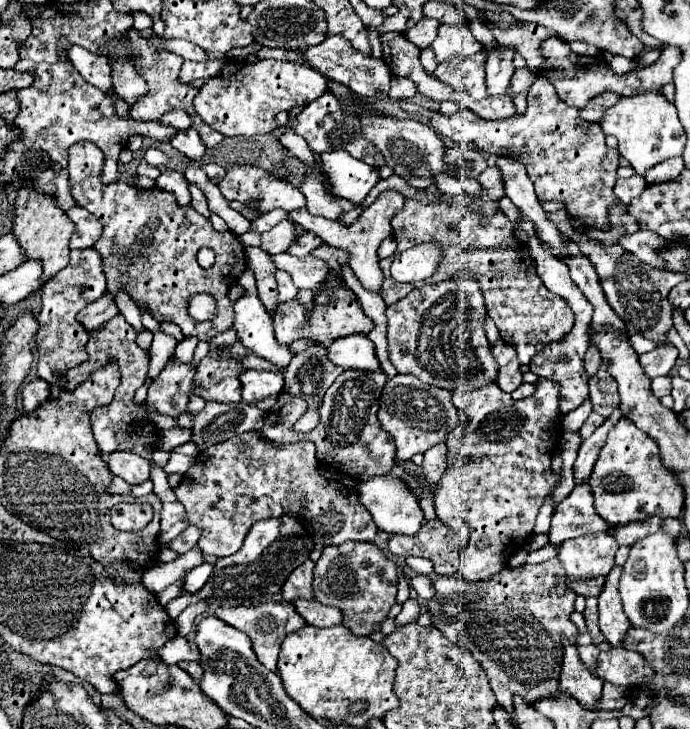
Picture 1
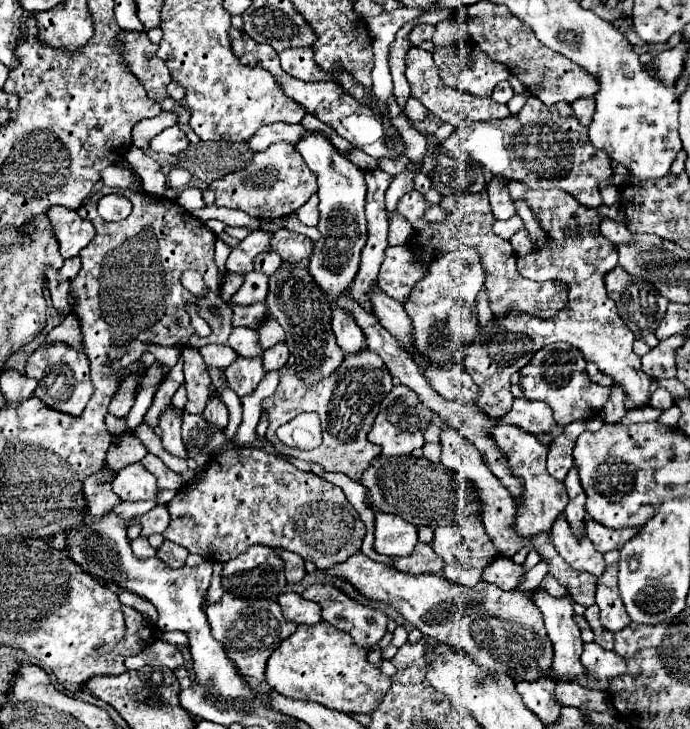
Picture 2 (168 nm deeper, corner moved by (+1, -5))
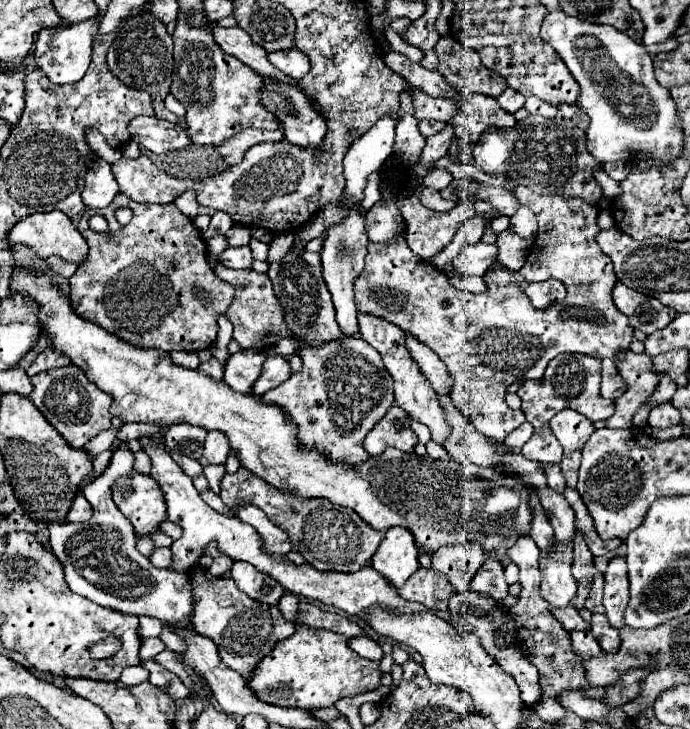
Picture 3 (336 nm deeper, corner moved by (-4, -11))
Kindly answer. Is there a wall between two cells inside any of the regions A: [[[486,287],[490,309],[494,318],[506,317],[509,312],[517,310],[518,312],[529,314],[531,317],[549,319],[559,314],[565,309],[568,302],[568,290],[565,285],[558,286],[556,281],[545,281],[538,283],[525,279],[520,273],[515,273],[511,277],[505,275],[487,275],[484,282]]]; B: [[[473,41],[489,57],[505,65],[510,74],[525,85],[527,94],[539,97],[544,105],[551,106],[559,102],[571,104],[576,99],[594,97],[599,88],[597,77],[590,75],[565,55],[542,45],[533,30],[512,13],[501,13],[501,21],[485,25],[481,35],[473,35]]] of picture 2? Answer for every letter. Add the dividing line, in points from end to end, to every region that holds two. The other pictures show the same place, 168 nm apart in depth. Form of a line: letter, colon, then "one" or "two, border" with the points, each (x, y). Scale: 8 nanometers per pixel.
A: one
B: one

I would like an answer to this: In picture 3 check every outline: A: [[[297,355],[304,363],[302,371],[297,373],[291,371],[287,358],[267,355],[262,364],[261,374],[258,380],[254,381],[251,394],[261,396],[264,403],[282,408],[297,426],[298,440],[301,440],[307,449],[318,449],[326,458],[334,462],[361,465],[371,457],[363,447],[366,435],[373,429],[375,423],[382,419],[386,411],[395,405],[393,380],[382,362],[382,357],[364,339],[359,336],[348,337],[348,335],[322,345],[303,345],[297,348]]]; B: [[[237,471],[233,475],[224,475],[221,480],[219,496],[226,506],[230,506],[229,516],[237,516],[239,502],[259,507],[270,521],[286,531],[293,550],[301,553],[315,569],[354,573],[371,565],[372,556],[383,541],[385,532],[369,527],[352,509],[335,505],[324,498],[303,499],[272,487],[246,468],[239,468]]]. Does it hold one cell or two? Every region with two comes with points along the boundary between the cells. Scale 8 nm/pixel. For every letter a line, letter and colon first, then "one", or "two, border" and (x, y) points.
A: two, border (291, 371), (283, 382), (267, 390), (261, 396)
B: one

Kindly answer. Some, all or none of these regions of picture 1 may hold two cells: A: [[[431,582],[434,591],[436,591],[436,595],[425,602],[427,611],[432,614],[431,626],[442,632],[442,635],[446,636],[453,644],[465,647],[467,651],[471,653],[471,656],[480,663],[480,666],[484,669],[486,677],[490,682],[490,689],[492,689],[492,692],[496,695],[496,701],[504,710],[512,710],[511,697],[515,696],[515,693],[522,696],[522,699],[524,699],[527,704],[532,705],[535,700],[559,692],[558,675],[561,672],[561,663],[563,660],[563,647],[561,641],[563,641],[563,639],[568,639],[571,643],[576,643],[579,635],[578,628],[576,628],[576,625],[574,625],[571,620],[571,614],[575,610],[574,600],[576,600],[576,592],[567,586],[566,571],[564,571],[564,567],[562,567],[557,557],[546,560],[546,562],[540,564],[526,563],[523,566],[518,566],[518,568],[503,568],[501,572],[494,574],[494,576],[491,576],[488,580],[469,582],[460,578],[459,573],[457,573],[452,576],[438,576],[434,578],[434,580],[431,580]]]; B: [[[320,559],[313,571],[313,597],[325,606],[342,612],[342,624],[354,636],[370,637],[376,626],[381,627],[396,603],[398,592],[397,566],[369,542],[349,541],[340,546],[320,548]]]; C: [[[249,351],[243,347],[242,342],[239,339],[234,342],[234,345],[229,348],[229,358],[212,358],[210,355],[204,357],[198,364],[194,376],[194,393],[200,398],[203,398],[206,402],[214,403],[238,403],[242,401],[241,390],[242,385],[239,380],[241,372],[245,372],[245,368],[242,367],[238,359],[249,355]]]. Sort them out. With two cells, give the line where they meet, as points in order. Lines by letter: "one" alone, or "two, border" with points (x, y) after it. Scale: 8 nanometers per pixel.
A: one
B: one
C: one

